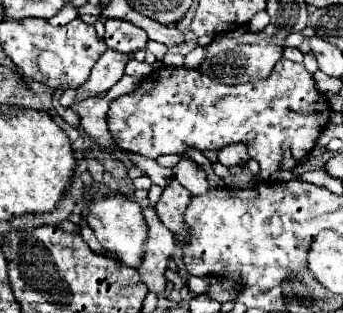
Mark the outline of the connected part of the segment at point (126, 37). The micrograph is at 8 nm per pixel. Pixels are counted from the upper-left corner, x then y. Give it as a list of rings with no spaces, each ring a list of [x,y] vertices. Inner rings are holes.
[[[106,21],[106,45],[114,51],[136,53],[148,43],[146,31],[130,25],[128,21]]]

